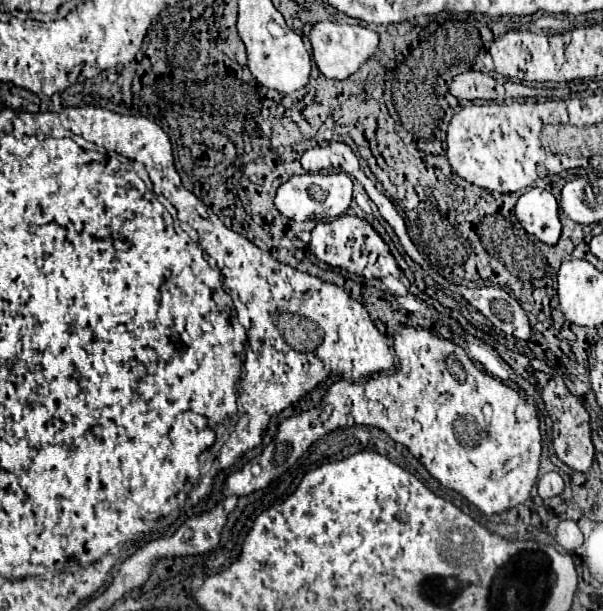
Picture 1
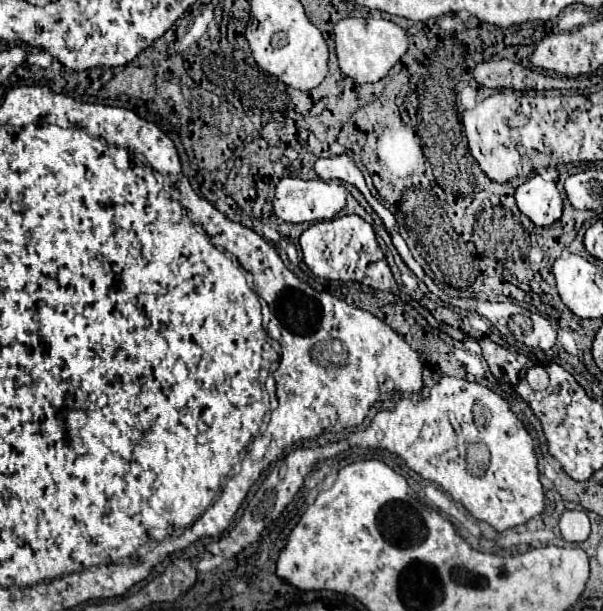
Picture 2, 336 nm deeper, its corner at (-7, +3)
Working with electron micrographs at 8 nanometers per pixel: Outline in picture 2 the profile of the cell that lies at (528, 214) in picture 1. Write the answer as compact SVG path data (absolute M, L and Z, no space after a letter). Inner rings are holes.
M534 175L522 183L516 189L514 197L518 209L538 227L548 227L562 215L560 191L556 189L554 181L546 181L540 175Z

